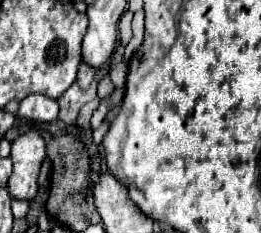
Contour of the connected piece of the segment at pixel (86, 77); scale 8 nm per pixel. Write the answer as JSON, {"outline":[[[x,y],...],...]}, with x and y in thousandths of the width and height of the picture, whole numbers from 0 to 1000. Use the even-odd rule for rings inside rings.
{"outline":[[[307,266],[307,283],[299,283],[299,343],[291,352],[314,378],[337,378],[352,343],[360,343],[360,292],[345,292],[330,266]]]}

